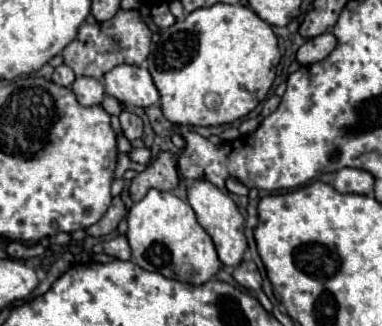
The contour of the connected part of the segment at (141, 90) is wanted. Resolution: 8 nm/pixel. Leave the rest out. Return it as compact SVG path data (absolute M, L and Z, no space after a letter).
M116 66L104 76L104 86L106 94L118 98L126 106L148 108L160 100L150 72L142 66Z

